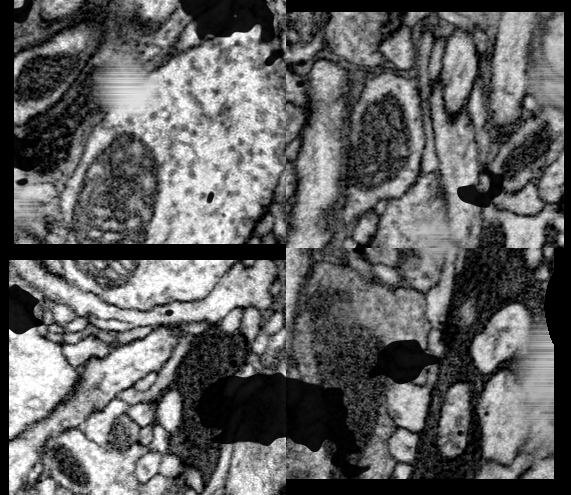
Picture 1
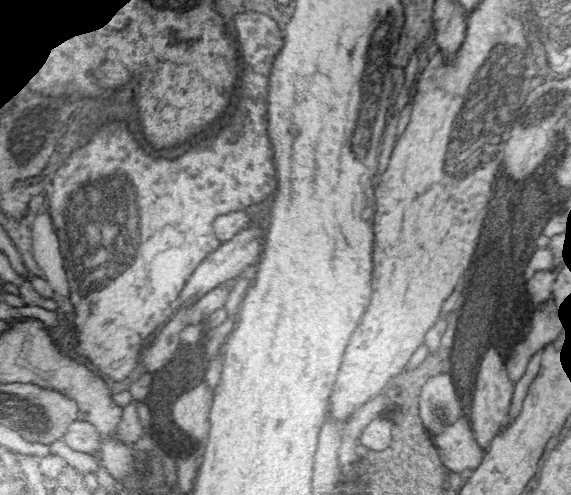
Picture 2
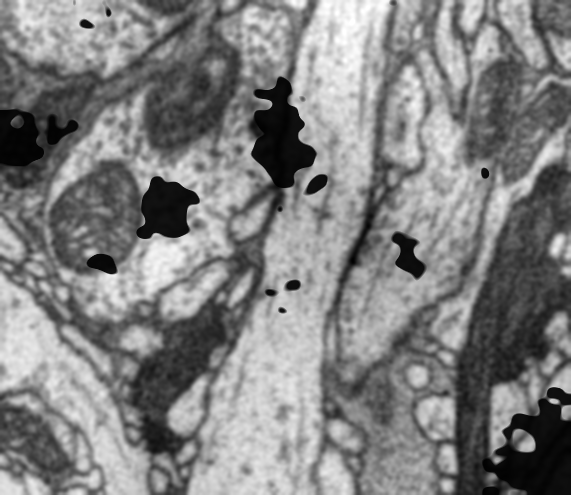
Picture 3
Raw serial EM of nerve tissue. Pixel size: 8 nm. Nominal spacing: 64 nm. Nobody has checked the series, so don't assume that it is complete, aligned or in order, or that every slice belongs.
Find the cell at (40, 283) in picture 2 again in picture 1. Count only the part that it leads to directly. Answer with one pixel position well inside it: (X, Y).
(63, 315)

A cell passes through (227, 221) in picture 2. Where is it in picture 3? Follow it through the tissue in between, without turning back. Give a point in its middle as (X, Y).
(249, 224)

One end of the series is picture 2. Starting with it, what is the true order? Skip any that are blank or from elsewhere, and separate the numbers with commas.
2, 3, 1

